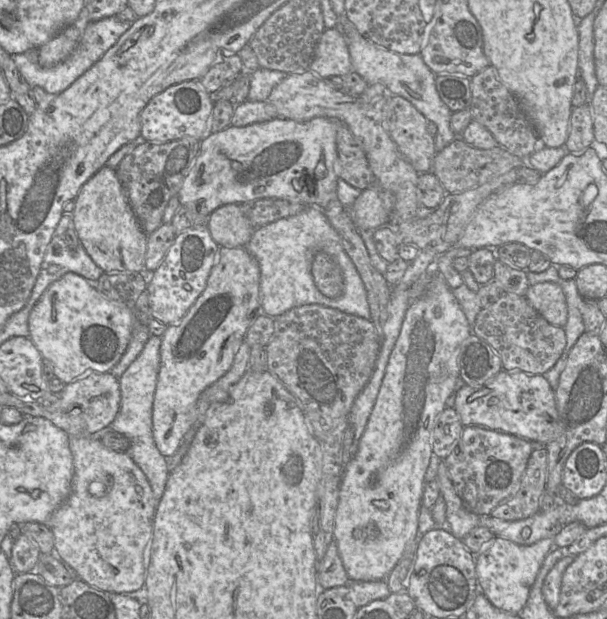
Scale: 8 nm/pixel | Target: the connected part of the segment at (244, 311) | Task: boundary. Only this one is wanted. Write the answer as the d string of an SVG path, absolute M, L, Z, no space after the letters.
M220 247L206 288L180 322L167 326L161 337L160 366L152 410L152 432L159 452L171 457L182 438L197 420L197 401L204 389L221 378L232 366L239 345L256 317L261 314L260 268L246 247Z

